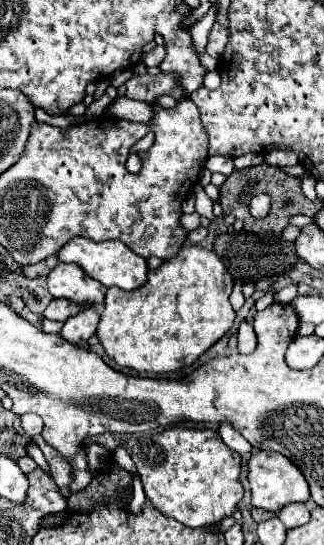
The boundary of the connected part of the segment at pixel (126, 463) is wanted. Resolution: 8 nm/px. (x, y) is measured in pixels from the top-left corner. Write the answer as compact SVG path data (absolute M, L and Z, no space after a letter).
M117 448L117 450L113 452L113 458L115 458L115 462L117 462L121 468L129 470L133 476L139 476L139 474L137 474L137 468L135 468L135 464L133 464L133 460L131 460L131 456L127 454L125 448Z

